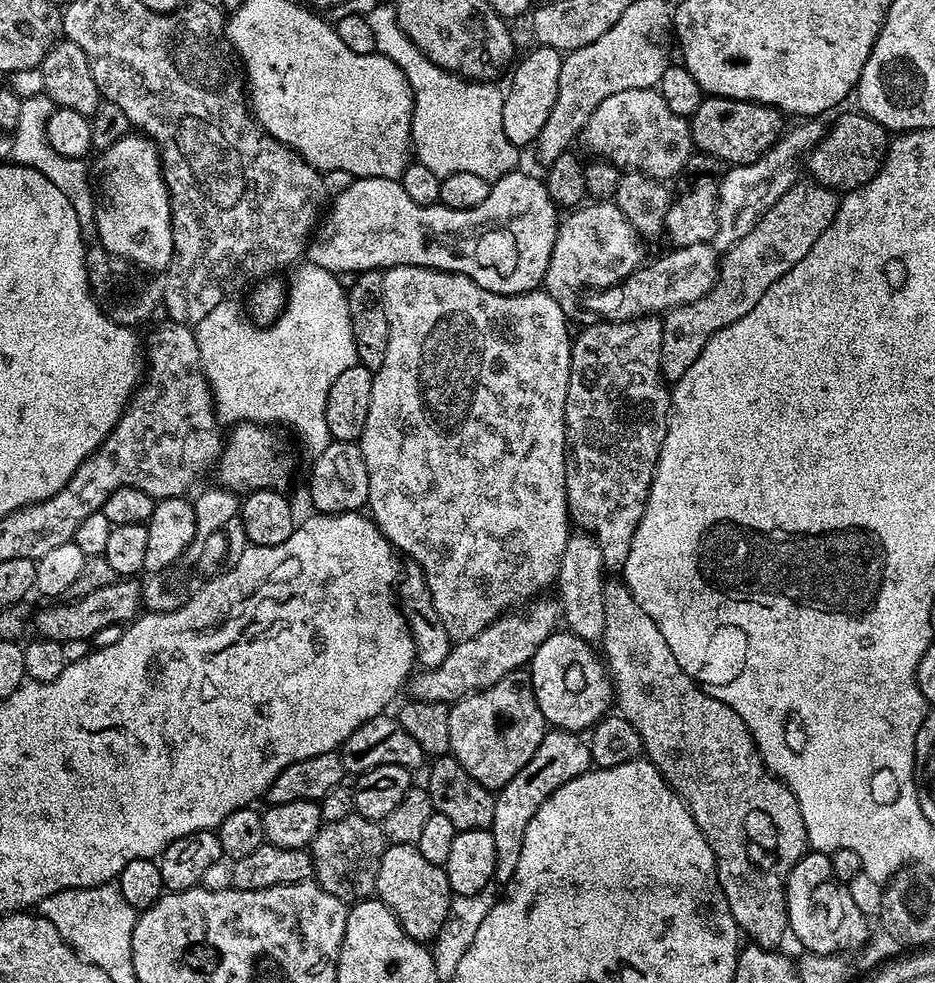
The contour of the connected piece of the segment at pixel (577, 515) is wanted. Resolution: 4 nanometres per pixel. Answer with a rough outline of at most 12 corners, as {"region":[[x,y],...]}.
{"region":[[663,319],[575,333],[573,525],[623,569],[672,414]]}

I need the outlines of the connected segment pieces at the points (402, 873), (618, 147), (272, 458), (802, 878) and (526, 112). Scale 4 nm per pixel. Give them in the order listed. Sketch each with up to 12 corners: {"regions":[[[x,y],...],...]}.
{"regions":[[[413,845],[382,854],[375,895],[431,942],[454,893]],[[656,88],[610,94],[591,155],[659,180],[683,173],[689,121]],[[231,425],[214,465],[237,494],[287,489],[292,456],[279,431]],[[831,855],[790,870],[788,927],[803,951],[835,956],[867,942],[864,916]],[[539,46],[511,73],[502,126],[531,145],[558,98],[564,56]]]}

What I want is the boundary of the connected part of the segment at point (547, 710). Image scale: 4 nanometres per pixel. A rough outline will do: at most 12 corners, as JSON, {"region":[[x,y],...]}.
{"region":[[557,630],[530,665],[553,729],[583,733],[613,703],[597,649]]}

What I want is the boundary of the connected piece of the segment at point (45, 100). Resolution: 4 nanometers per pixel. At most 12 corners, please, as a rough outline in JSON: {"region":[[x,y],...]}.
{"region":[[25,95],[11,159],[58,186],[96,240],[96,201],[83,159],[58,154],[48,138],[54,105]]}

